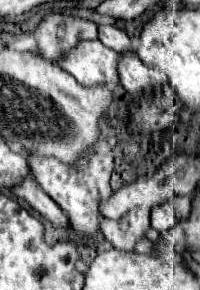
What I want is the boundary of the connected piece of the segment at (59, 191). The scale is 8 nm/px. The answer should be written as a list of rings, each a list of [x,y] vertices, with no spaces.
[[[106,125],[104,129],[100,129],[100,133],[104,133],[104,141],[100,141],[96,149],[90,149],[88,161],[76,161],[76,165],[64,165],[54,157],[40,157],[36,153],[26,153],[26,161],[28,165],[32,165],[32,177],[62,207],[62,211],[68,213],[68,219],[80,237],[96,235],[100,227],[98,201],[106,199],[112,193],[110,175],[114,169],[114,157],[112,157],[112,147],[108,145],[108,133],[112,133],[112,129],[108,129]]]

